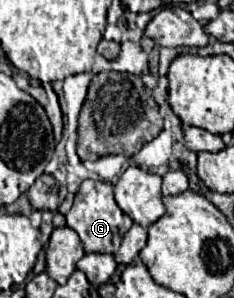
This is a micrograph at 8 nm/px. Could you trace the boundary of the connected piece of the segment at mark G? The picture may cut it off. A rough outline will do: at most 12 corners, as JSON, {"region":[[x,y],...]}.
{"region":[[84,181],[66,215],[86,253],[120,249],[132,219],[112,183]]}

